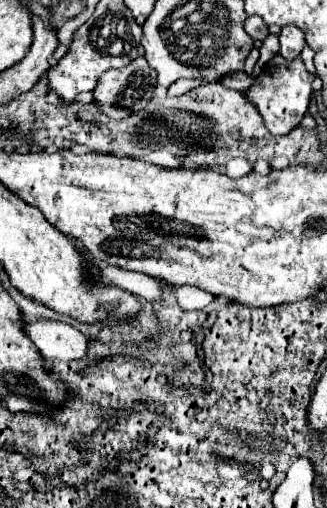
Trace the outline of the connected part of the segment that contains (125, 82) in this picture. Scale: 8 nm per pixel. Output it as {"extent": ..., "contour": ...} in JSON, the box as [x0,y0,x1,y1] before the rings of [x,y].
{"extent":[94,57,156,121],"contour":[[[138,57],[130,65],[126,65],[122,69],[110,69],[98,79],[98,85],[94,89],[94,105],[108,119],[120,121],[120,119],[126,119],[130,115],[142,111],[144,107],[148,107],[154,87],[156,87],[156,71],[146,63],[144,57]]]}

